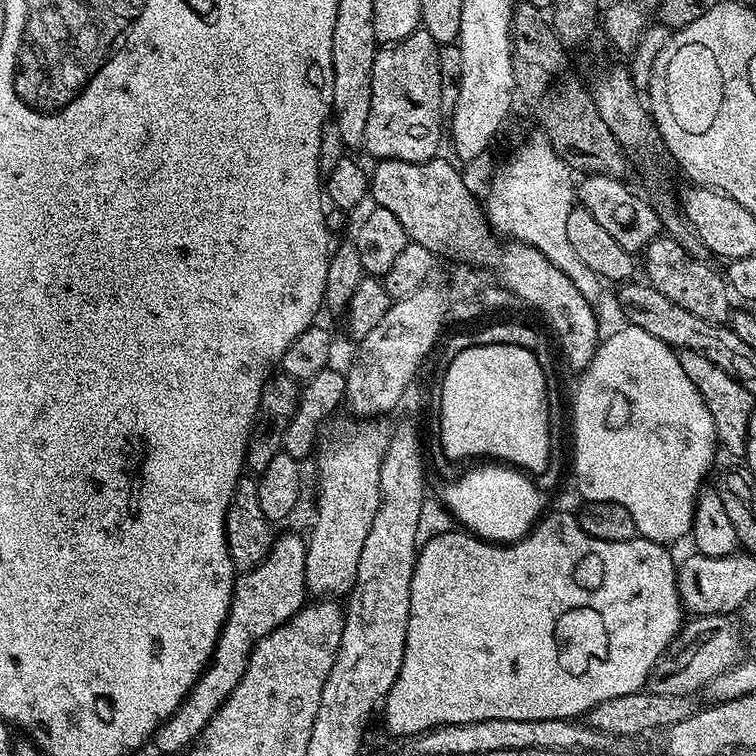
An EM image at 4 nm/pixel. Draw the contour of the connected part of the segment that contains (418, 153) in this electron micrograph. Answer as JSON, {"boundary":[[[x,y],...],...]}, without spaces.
{"boundary":[[[418,30],[404,40],[381,47],[374,58],[370,118],[366,120],[363,151],[376,156],[377,161],[422,162],[433,159],[440,148],[440,107],[444,104],[444,88],[445,81],[440,79],[440,48],[428,32]]]}

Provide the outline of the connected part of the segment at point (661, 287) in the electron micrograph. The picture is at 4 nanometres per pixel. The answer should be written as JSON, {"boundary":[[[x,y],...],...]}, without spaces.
{"boundary":[[[661,234],[645,246],[644,272],[647,283],[657,288],[670,302],[682,306],[682,310],[690,310],[698,318],[711,324],[727,325],[730,313],[733,311],[733,301],[730,299],[730,289],[725,277],[720,276],[700,256],[692,256],[677,240],[667,234]]]}

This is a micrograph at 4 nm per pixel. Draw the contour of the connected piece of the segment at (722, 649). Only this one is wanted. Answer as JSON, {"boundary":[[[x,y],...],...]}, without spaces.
{"boundary":[[[731,615],[696,616],[681,627],[667,652],[657,661],[646,685],[647,691],[671,696],[692,696],[705,689],[718,674],[722,674],[742,656],[740,632],[737,621]]]}

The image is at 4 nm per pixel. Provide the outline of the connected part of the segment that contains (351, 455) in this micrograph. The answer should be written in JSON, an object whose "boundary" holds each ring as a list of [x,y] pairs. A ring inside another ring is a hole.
{"boundary":[[[369,419],[349,440],[319,453],[320,493],[316,496],[316,521],[312,524],[312,533],[306,536],[306,582],[308,592],[317,592],[317,597],[340,598],[355,586],[362,546],[380,507],[380,467],[390,439],[386,421]]]}

